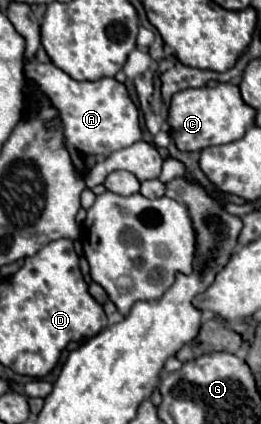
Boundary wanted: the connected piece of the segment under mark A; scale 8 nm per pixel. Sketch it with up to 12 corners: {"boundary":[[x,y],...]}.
{"boundary":[[27,62],[61,112],[79,174],[141,138],[115,78],[73,80]]}

